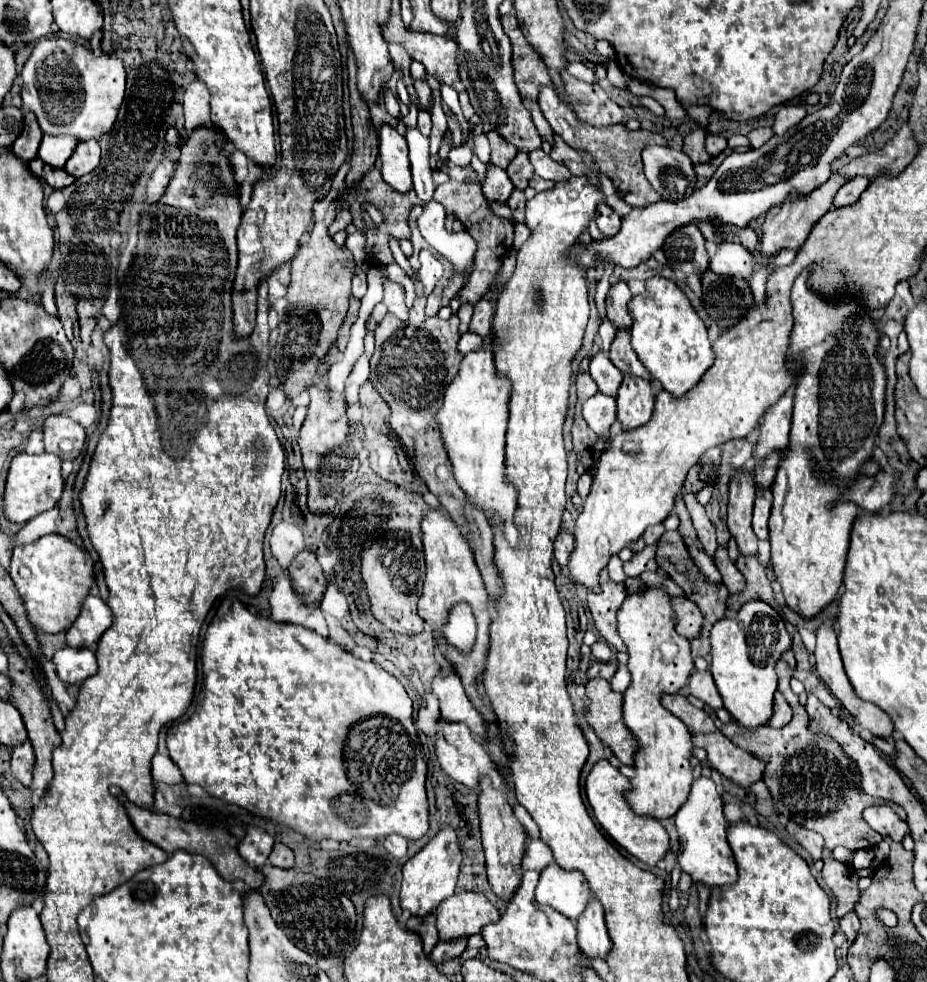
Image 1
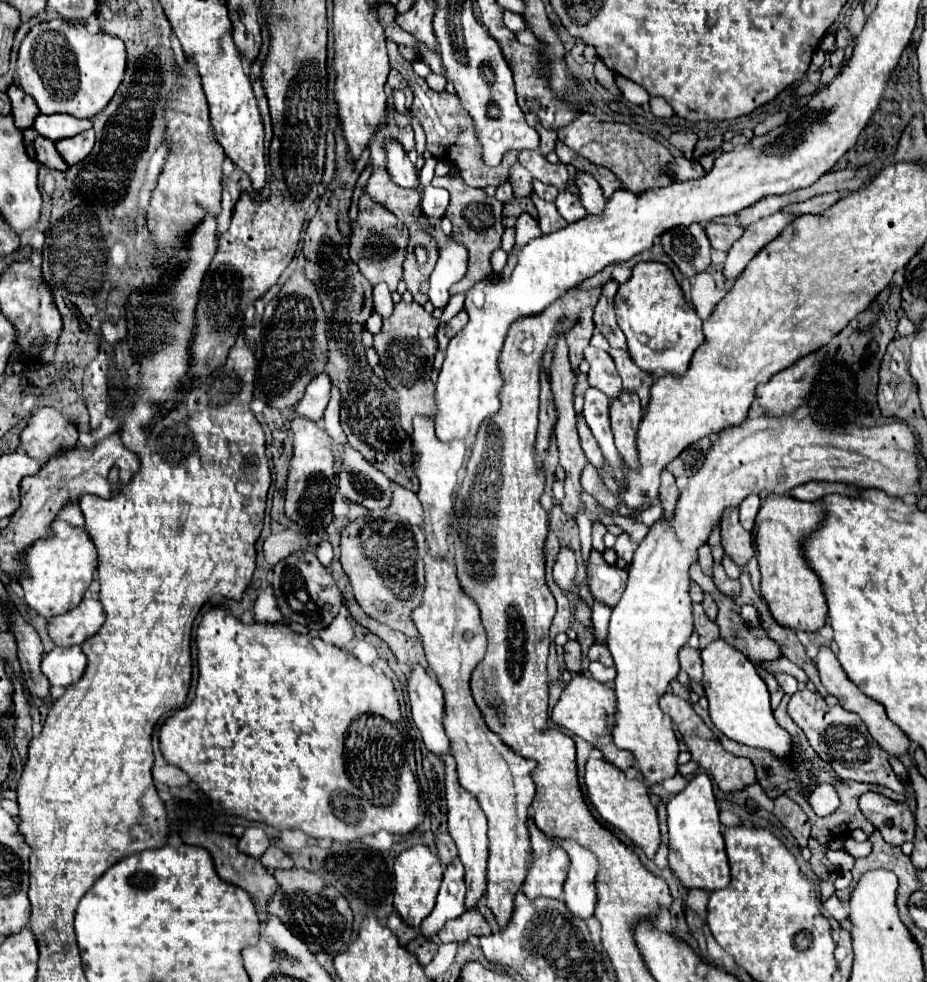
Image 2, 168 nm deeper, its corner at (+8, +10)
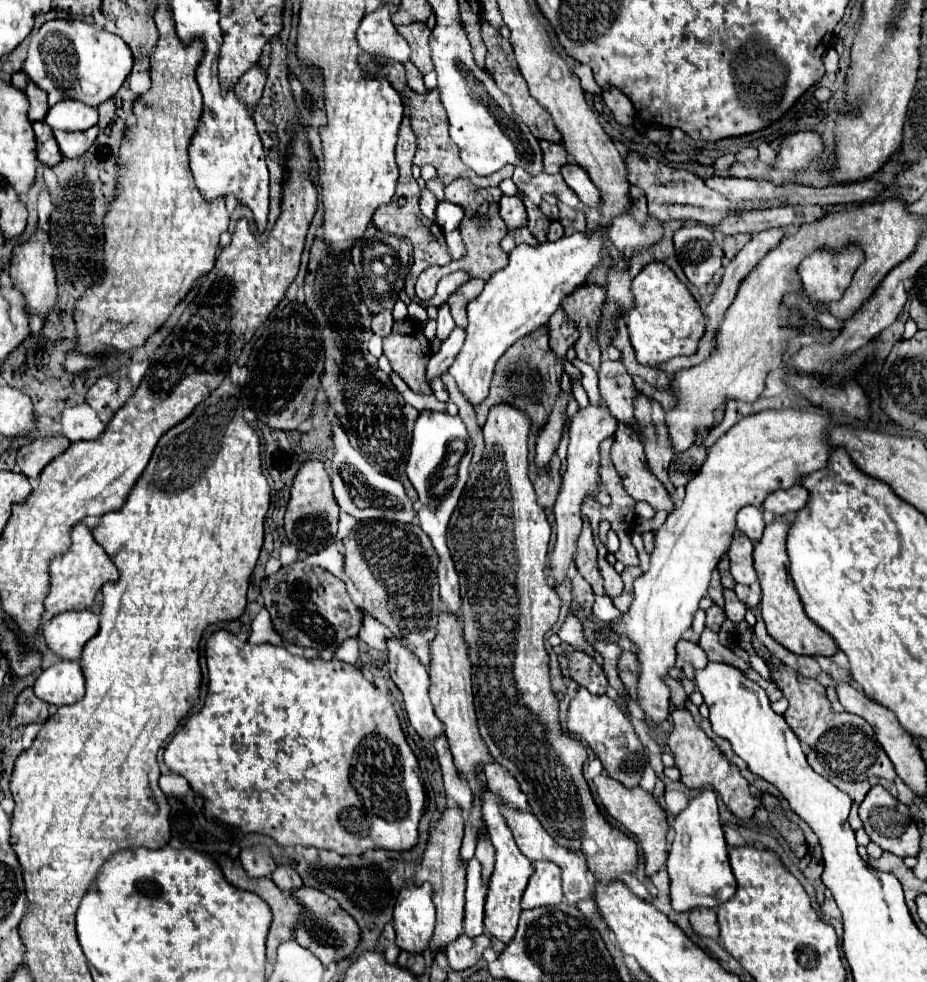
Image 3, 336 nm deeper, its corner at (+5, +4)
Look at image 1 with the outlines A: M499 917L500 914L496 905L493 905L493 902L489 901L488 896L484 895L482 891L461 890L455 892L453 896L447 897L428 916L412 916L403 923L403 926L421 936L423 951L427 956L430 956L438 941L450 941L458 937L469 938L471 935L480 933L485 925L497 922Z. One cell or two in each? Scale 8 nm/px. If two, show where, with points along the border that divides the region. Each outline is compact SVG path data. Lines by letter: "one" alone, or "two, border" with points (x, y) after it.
A: two, border (434, 912), (436, 926), (439, 940)

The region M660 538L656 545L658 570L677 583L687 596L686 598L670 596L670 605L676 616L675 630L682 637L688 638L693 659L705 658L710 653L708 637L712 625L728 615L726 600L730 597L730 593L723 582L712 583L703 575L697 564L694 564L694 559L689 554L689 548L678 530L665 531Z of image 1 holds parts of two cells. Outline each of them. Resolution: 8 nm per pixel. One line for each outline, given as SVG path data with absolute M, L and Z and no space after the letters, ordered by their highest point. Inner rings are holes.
M678 530L665 531L660 538L656 545L656 563L658 565L658 570L669 576L673 582L677 583L685 592L687 596L686 599L691 600L691 602L695 603L698 609L701 610L702 626L700 633L698 633L695 638L688 638L688 643L691 647L693 659L705 658L710 653L708 637L712 625L716 621L719 621L719 619L728 615L726 600L730 597L730 593L723 582L719 584L712 583L703 575L697 564L694 564L694 559L691 558L689 554L689 548Z
M670 596L670 605L676 616L675 630L682 637L695 638L702 626L702 614L695 603L685 597Z

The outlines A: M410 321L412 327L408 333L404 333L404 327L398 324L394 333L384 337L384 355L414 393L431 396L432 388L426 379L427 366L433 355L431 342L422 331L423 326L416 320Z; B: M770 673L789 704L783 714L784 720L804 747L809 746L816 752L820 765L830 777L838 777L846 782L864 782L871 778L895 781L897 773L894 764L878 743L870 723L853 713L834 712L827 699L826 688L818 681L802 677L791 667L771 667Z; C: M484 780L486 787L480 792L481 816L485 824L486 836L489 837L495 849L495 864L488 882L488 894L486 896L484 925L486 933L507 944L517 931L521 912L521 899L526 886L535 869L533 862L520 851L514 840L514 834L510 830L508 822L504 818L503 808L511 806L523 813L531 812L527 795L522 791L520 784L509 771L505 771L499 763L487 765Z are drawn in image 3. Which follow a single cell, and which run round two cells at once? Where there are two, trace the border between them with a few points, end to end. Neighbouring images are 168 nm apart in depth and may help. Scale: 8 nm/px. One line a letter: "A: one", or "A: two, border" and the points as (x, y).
A: one
B: one
C: two, border (486, 787), (497, 792), (507, 805)

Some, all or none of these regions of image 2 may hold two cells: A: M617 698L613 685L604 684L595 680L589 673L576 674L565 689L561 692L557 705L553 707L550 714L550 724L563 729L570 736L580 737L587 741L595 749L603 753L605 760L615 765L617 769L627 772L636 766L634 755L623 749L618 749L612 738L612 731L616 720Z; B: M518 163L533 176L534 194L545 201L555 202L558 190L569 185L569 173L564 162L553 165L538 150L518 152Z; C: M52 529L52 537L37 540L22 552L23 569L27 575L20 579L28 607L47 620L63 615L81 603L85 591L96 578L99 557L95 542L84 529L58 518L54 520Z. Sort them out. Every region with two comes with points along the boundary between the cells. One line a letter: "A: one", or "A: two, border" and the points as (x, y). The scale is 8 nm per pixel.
A: one
B: two, border (534, 180), (552, 184), (557, 190)
C: one

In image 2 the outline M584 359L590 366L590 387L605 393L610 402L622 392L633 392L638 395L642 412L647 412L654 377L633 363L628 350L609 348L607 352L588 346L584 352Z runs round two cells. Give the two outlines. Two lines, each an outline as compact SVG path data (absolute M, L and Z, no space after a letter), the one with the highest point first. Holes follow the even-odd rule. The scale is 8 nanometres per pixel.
M588 346L584 352L584 359L589 362L590 366L588 373L590 387L605 393L610 402L624 392L622 379L618 375L614 361L607 351Z
M609 348L609 355L614 361L618 375L622 379L624 392L637 394L642 407L642 412L647 412L650 401L650 390L654 382L654 377L637 367L631 359L628 350Z

